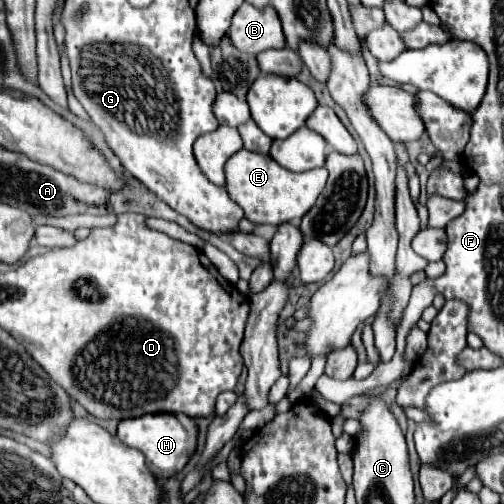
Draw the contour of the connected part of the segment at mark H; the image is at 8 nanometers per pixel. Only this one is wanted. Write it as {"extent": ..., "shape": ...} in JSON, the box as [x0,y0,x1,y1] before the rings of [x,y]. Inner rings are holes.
{"extent":[117,415,197,477],"shape":[[[143,415],[139,419],[123,419],[117,427],[117,439],[131,447],[137,449],[145,455],[145,463],[149,471],[155,477],[173,477],[177,475],[189,461],[189,457],[195,451],[197,445],[197,425],[195,419],[187,415]]]}

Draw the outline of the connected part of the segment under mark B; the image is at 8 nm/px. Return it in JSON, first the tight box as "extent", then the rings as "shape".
{"extent":[227,3,285,55],"shape":[[[243,3],[233,15],[233,23],[227,35],[231,39],[231,45],[237,51],[243,51],[249,55],[257,55],[267,49],[285,47],[281,21],[277,17],[277,11],[271,7],[255,9]]]}

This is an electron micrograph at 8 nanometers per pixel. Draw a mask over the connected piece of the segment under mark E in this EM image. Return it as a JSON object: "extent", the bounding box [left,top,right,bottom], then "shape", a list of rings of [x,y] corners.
{"extent":[225,149,327,225],"shape":[[[247,149],[237,151],[225,165],[227,177],[227,191],[229,197],[243,209],[245,217],[251,223],[269,223],[281,225],[295,217],[303,217],[321,195],[327,183],[327,169],[311,169],[303,173],[293,173],[283,169],[277,161],[269,155],[251,153]]]}

